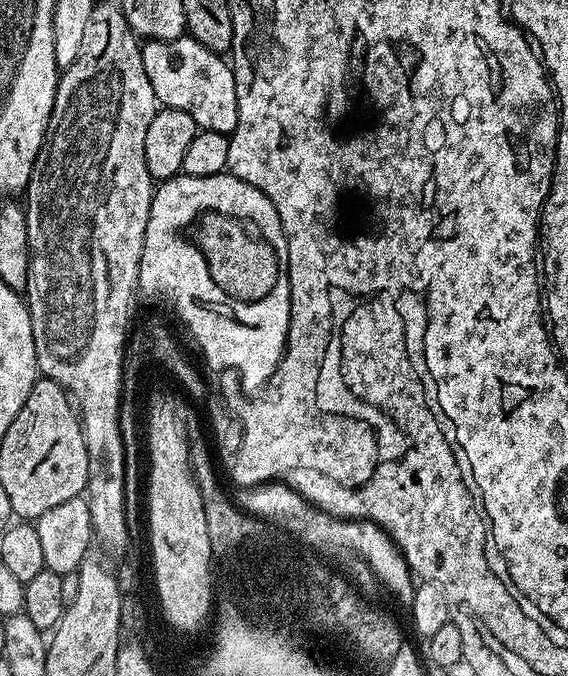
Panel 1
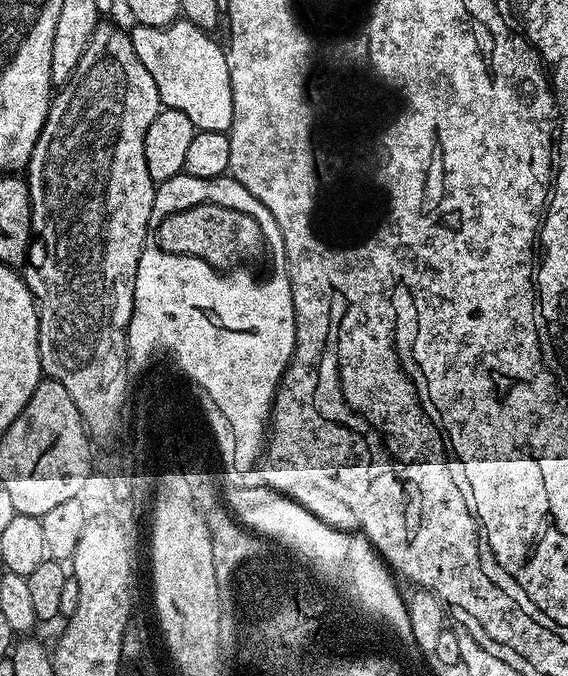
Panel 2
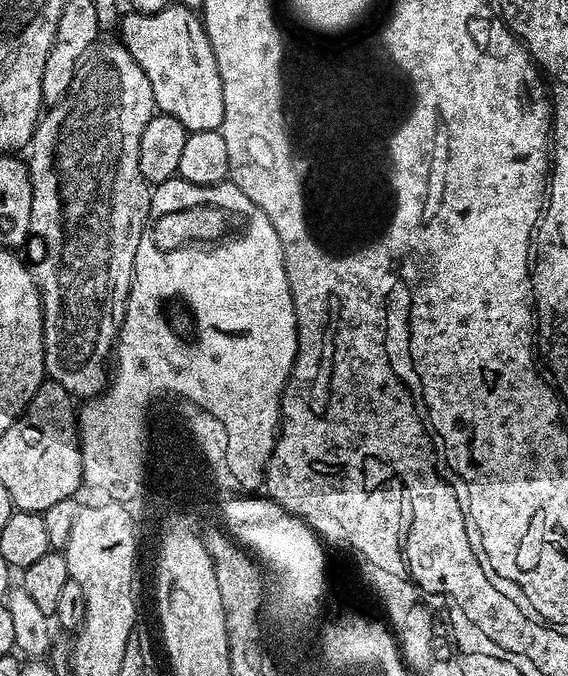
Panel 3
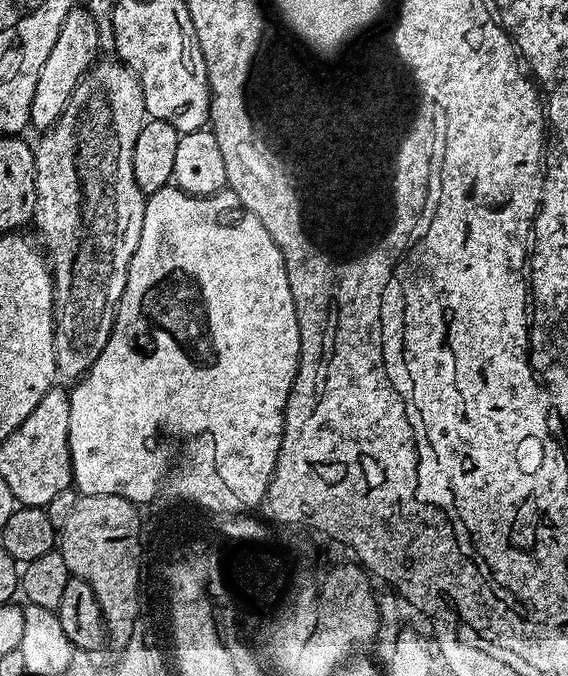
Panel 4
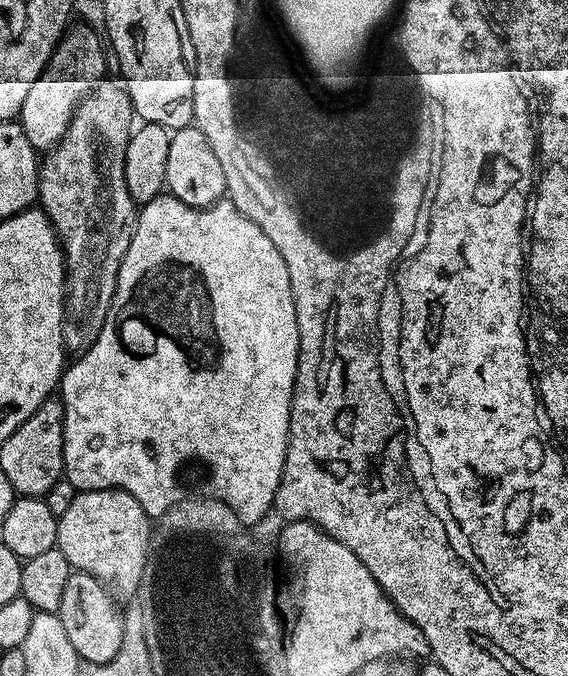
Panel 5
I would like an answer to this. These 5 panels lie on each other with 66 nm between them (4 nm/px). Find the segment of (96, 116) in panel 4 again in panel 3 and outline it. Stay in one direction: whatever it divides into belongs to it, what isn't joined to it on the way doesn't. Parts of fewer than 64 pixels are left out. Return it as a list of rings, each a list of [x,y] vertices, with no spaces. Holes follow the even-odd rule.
[[[119,42],[113,44],[97,43],[80,61],[79,68],[70,82],[69,90],[54,106],[49,107],[41,115],[36,133],[32,135],[30,151],[26,156],[30,186],[32,187],[32,209],[30,210],[29,233],[40,239],[41,260],[34,264],[36,289],[40,291],[40,308],[44,312],[44,370],[47,379],[66,386],[73,398],[96,398],[103,393],[110,380],[110,364],[104,359],[113,355],[116,341],[120,335],[120,324],[124,320],[124,311],[128,305],[128,295],[132,289],[132,267],[138,250],[138,242],[142,238],[146,225],[149,223],[148,207],[152,204],[152,188],[142,178],[138,170],[138,142],[142,142],[142,130],[146,130],[146,122],[157,111],[154,94],[150,86],[150,78],[134,62],[130,50],[126,50]]]

